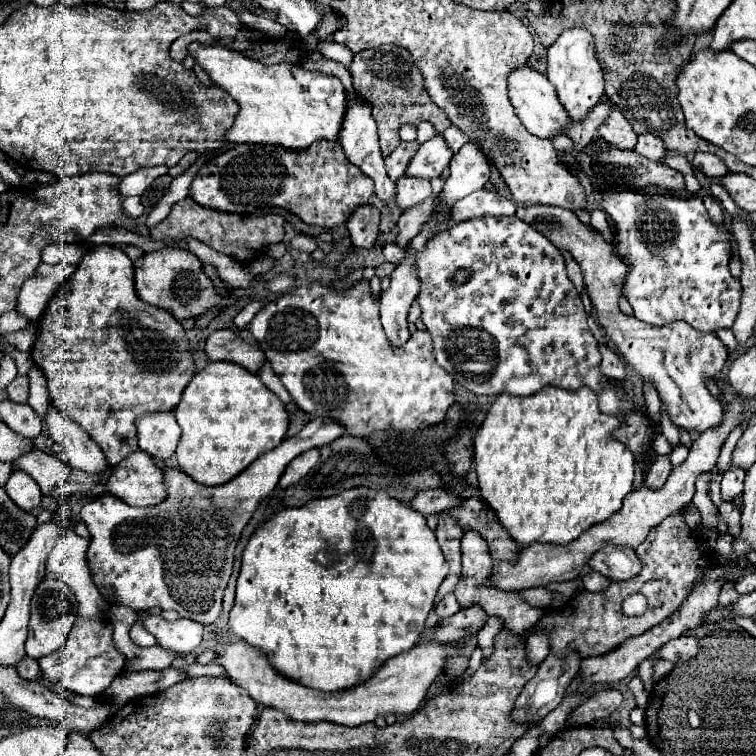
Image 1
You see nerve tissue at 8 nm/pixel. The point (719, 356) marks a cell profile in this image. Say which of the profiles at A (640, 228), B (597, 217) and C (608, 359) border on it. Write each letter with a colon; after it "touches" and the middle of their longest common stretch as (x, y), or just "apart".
A: touches (671, 322)
B: touches (602, 233)
C: touches (622, 359)

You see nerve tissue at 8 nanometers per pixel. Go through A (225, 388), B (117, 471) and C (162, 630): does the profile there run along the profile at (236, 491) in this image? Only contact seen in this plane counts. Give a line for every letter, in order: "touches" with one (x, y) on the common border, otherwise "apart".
A: touches (236, 475)
B: touches (143, 506)
C: touches (192, 620)

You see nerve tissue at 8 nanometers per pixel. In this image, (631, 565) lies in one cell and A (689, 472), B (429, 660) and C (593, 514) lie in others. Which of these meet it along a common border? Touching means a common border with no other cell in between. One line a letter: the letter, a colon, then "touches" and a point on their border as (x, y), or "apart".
A: touches (610, 544)
B: apart
C: apart

